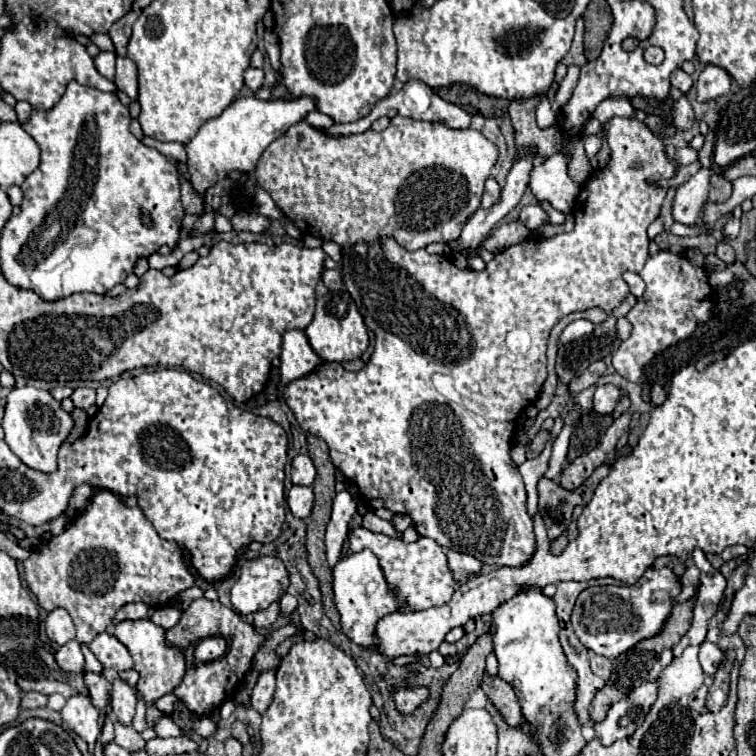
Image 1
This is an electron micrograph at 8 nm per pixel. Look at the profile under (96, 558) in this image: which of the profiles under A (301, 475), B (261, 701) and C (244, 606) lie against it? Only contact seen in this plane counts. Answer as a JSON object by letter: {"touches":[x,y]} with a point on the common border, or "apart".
{"A":"apart","B":"apart","C":"apart"}

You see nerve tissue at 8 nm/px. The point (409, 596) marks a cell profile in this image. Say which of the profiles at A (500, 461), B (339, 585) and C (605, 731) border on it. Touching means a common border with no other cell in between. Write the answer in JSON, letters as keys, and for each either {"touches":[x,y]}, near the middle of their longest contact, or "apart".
{"A":{"touches":[434,540]},"B":{"touches":[383,574]},"C":"apart"}

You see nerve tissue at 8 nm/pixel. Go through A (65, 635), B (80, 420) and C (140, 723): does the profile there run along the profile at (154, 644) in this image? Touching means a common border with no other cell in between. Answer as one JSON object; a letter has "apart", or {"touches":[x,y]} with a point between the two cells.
{"A":"apart","B":"apart","C":{"touches":[145,703]}}

